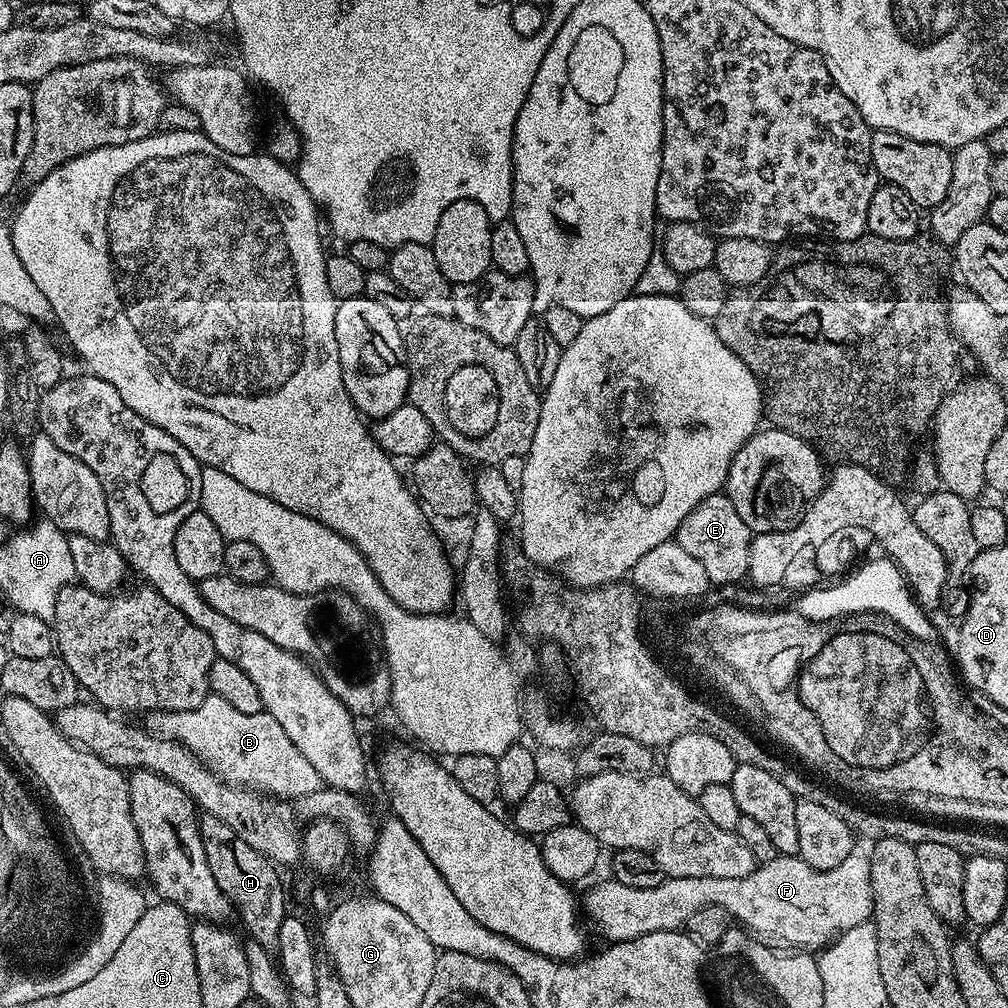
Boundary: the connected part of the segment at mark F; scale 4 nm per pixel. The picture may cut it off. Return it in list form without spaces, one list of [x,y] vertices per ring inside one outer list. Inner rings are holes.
[[[778,854],[773,860],[765,860],[757,863],[754,871],[746,874],[746,878],[678,878],[677,876],[669,876],[660,885],[650,886],[649,889],[643,889],[640,886],[626,886],[613,878],[606,878],[601,884],[594,885],[585,896],[582,896],[583,915],[587,919],[588,916],[592,919],[593,926],[605,936],[605,941],[608,942],[642,938],[642,934],[658,934],[659,932],[674,932],[683,929],[687,925],[689,918],[694,914],[698,914],[698,910],[702,910],[706,906],[722,906],[722,910],[729,912],[733,921],[743,931],[749,933],[753,940],[758,941],[765,948],[774,948],[777,950],[820,950],[831,944],[836,937],[841,936],[846,930],[854,930],[854,926],[867,924],[873,919],[870,862],[867,855],[862,854],[862,856],[859,856],[859,854],[853,854],[846,858],[846,862],[842,862],[842,866],[834,866],[834,870],[814,870],[806,861],[800,859],[799,856],[782,856]]]

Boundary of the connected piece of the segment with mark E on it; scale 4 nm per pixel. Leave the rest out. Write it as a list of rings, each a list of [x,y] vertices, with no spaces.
[[[717,494],[690,510],[682,526],[678,526],[674,540],[682,546],[682,550],[687,550],[693,558],[702,562],[709,585],[719,586],[738,584],[747,577],[753,535],[746,522],[742,522],[738,510],[734,510],[734,501],[726,494]]]

